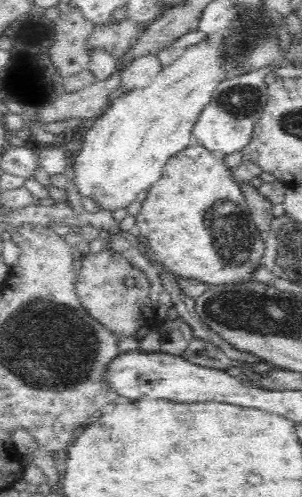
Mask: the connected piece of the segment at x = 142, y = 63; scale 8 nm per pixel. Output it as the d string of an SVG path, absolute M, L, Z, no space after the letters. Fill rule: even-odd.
M155 54L133 59L120 72L119 91L129 93L132 90L141 90L141 88L149 86L161 69L162 66Z

